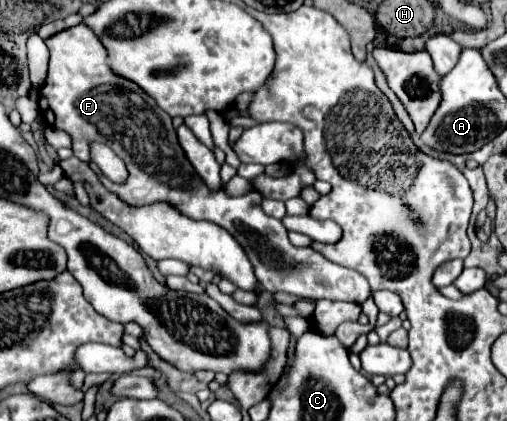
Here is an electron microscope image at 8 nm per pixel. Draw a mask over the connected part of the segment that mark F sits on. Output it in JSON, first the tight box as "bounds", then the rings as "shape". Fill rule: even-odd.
{"bounds":[40,23,370,303],"shape":[[[84,23],[48,37],[46,47],[50,51],[50,65],[46,81],[40,87],[40,115],[50,127],[72,135],[74,155],[82,161],[88,161],[108,191],[136,207],[168,201],[190,219],[214,221],[216,225],[224,227],[242,245],[254,267],[258,283],[270,293],[284,291],[312,301],[332,299],[354,303],[364,303],[370,297],[370,285],[360,273],[328,261],[312,247],[292,245],[284,225],[262,211],[260,197],[254,201],[258,195],[256,191],[240,197],[228,197],[222,189],[210,193],[178,145],[170,115],[160,111],[154,99],[140,91],[140,87],[126,83],[126,79],[120,79],[118,75],[112,75],[106,65],[106,51],[102,43]],[[92,143],[108,145],[126,163],[130,177],[124,185],[116,185],[106,179],[96,163],[92,163]]]}

